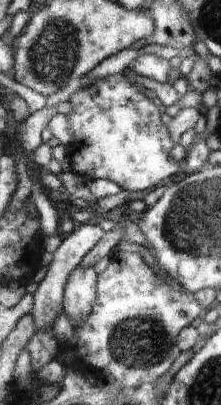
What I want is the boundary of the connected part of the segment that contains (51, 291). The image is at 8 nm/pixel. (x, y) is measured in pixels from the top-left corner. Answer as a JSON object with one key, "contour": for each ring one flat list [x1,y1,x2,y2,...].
{"contour":[[91,224,77,225,73,228,72,232,62,237,62,244,56,248,54,258,48,267,46,277,39,283,36,292,33,294,33,308,30,314,34,316,36,322,36,330,42,330,44,326,52,326,56,318,63,312,63,291,68,280,68,274,72,274,72,270,79,266,84,259,84,256,94,246,100,238,104,237,106,230,100,226]]}

